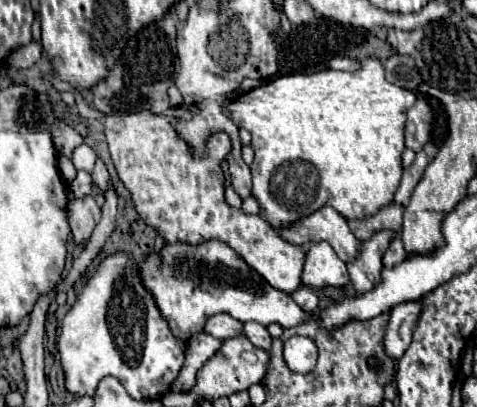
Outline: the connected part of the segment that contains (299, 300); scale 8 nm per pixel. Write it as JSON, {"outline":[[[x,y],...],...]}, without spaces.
{"outline":[[[300,286],[296,292],[292,292],[292,300],[294,300],[300,308],[304,308],[306,312],[314,312],[314,310],[318,308],[318,298],[316,298],[316,294],[314,294],[310,288],[306,288],[306,286]]]}

